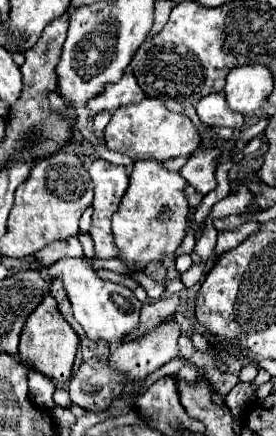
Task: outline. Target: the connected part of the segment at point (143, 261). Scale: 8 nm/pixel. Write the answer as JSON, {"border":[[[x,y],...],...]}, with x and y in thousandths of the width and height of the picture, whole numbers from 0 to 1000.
{"border":[[[507,367],[486,376],[471,399],[471,422],[457,445],[435,459],[428,482],[406,495],[406,532],[413,532],[413,560],[435,573],[428,592],[457,606],[464,624],[514,624],[551,601],[594,601],[609,583],[638,583],[652,569],[667,537],[674,537],[674,500],[681,500],[681,463],[667,454],[667,427],[674,413],[645,394],[594,390],[565,367]]]}

